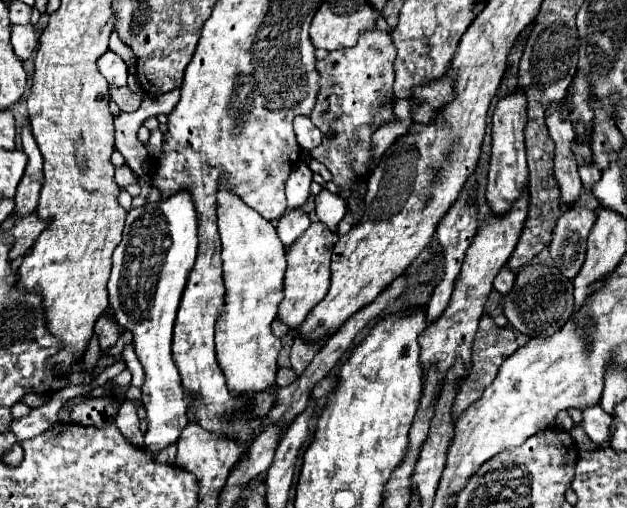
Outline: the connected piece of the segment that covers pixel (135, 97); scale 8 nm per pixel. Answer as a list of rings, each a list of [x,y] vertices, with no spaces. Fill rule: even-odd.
[[[111,86],[111,98],[117,102],[121,112],[135,112],[141,106],[141,100],[143,100],[139,94],[133,94],[127,86],[125,88]]]

